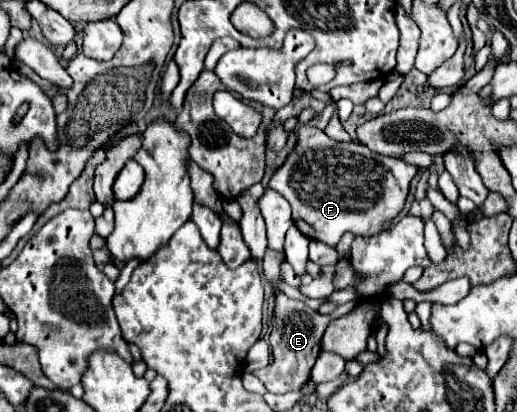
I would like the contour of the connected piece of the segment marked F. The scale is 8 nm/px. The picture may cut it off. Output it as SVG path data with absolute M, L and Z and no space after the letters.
M299 124L295 128L295 136L295 148L291 150L283 166L275 170L275 174L269 180L269 186L287 198L287 202L293 208L293 222L307 238L325 242L329 246L337 246L339 238L345 232L363 236L381 234L385 222L393 220L403 210L409 192L409 182L415 178L417 166L407 164L399 158L375 154L367 146L357 142L331 140L323 130L305 124Z

